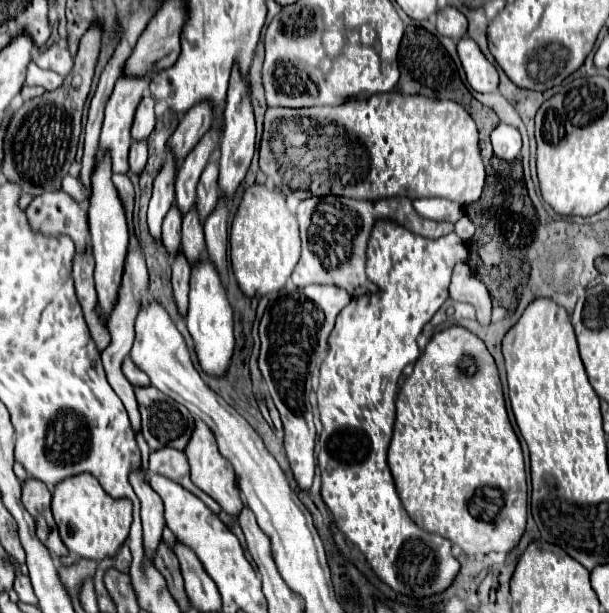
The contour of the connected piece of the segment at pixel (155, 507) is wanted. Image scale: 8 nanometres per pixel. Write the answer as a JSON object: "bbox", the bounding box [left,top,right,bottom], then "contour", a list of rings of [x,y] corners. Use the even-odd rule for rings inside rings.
{"bbox":[133,474,165,562],"contour":[[[133,474],[133,488],[141,500],[141,522],[143,522],[143,552],[149,562],[157,554],[157,548],[163,538],[165,518],[163,518],[163,502],[155,494],[155,490],[145,484],[145,474]]]}

